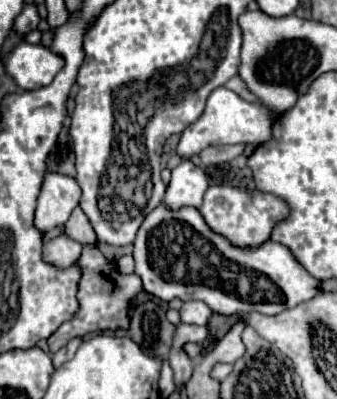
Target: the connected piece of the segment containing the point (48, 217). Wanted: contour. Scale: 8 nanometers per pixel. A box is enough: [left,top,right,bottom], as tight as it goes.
[35,173,81,233]

